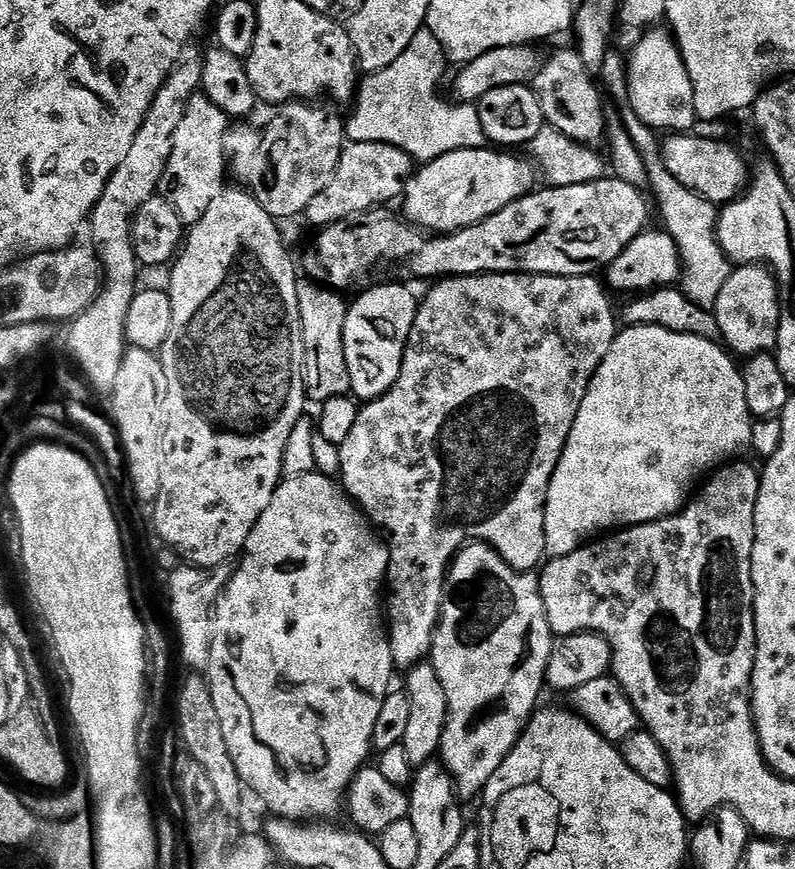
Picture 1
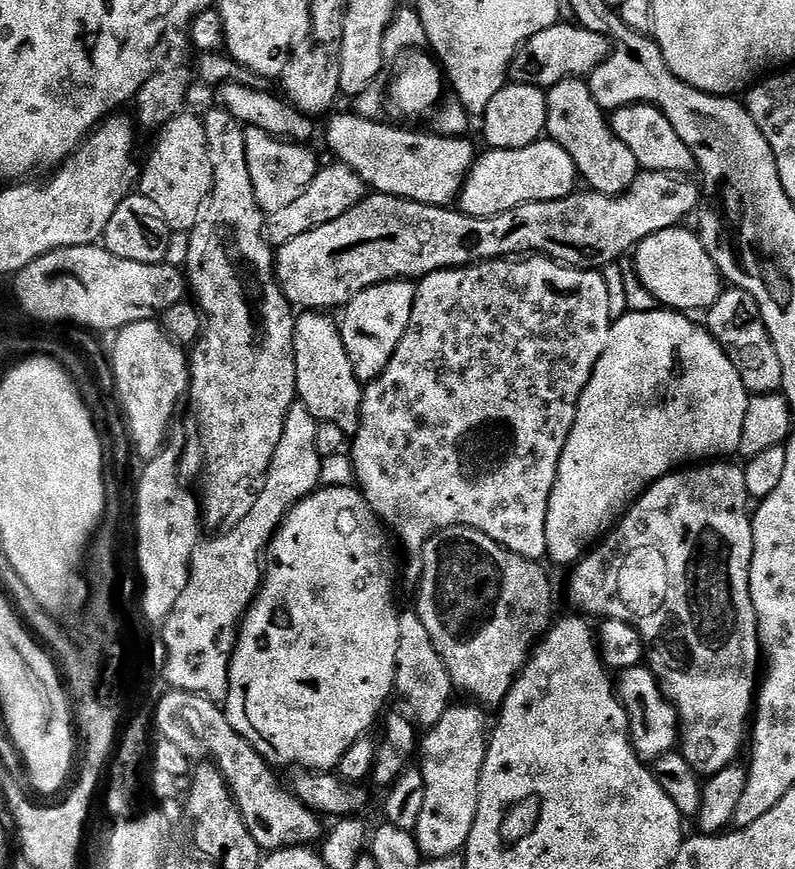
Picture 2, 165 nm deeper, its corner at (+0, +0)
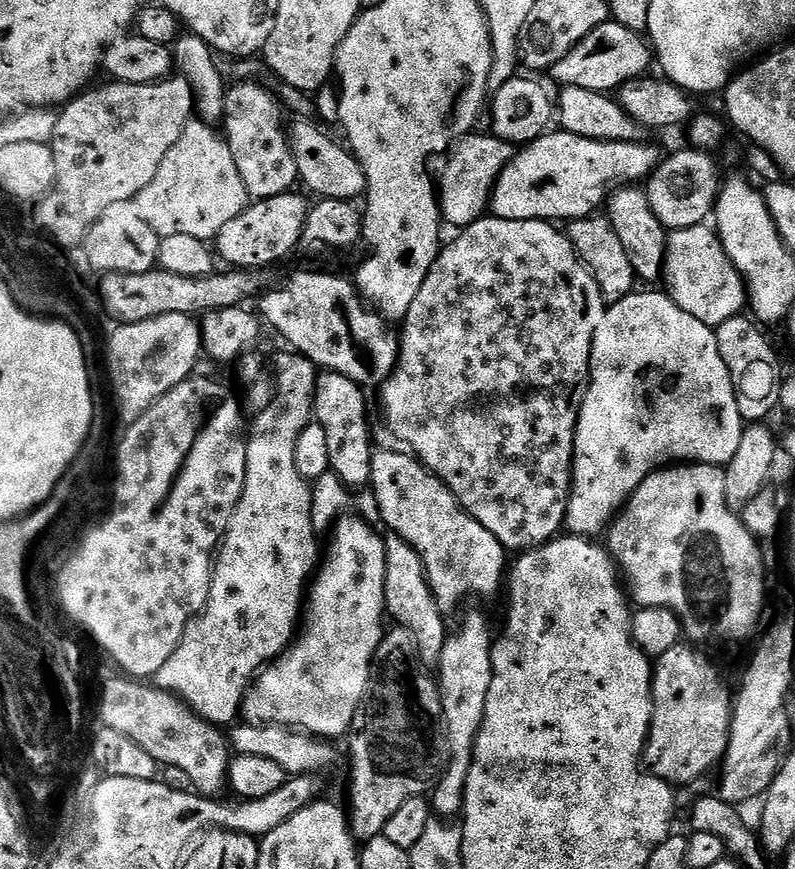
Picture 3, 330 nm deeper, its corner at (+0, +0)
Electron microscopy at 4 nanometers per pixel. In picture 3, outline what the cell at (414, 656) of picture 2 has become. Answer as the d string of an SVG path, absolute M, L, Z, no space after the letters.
M392 534L386 540L388 546L388 570L386 574L387 615L396 619L395 623L408 628L418 642L420 657L425 664L432 666L439 661L450 629L444 625L445 613L440 611L438 602L428 584L428 574L424 569L424 560L406 541Z

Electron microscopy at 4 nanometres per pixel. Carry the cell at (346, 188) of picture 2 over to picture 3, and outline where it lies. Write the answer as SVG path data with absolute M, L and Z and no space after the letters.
M299 191L283 192L274 198L249 203L238 218L228 222L219 231L214 248L221 258L236 270L268 270L271 264L284 260L292 251L300 247L303 228L310 209L307 195L299 196Z

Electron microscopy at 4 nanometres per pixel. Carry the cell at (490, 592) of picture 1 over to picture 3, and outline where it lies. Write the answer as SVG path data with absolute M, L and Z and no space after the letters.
M380 450L372 453L372 478L370 481L370 489L378 500L378 510L381 511L381 521L383 527L388 527L389 533L395 534L401 540L406 541L424 560L424 569L428 574L428 584L432 587L440 611L445 614L451 614L463 600L468 600L471 596L492 596L496 591L503 589L506 584L506 573L510 568L510 556L506 551L504 544L498 542L498 538L494 538L494 534L490 534L490 530L486 530L486 526L482 526L482 522L478 522L471 516L468 511L460 505L458 498L434 475L425 464L421 464L415 456L407 451L399 450L400 452L380 452Z

